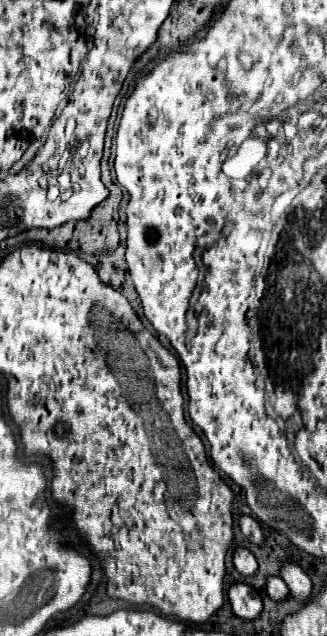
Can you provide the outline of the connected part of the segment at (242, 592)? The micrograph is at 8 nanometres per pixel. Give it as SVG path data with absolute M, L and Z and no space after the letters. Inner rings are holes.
M234 584L228 590L228 600L232 604L232 612L242 620L256 620L264 610L260 594L248 584Z

